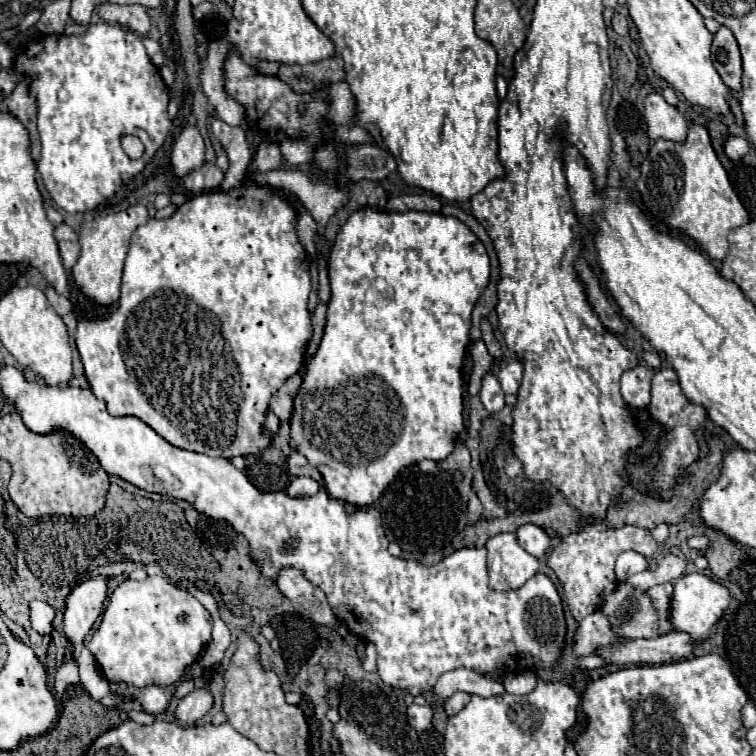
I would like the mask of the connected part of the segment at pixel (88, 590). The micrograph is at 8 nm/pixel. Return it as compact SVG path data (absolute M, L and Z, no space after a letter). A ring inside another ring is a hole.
M99 575L77 585L67 597L63 633L71 643L81 643L91 631L97 617L103 613L103 603L107 599L109 577Z

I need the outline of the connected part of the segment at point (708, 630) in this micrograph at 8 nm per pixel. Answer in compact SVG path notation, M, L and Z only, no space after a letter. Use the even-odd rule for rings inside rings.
M703 573L683 575L681 579L677 579L675 591L671 597L671 623L675 631L689 633L695 643L703 643L715 635L717 621L721 619L723 611L729 607L729 601L731 601L729 591L721 583L709 579L707 575Z

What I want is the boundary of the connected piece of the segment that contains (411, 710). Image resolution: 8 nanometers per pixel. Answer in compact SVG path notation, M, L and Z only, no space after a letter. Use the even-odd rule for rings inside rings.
M411 703L407 707L407 719L409 719L411 727L415 727L419 733L429 731L431 729L431 719L433 719L433 709L427 707L427 705Z

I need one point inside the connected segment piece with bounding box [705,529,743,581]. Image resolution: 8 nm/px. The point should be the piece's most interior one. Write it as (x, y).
(723, 556)

